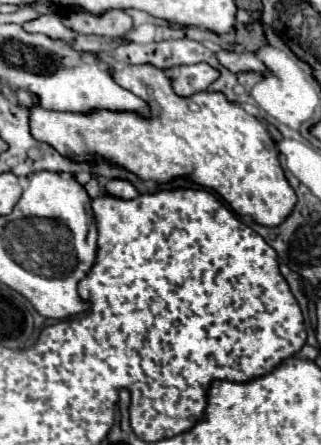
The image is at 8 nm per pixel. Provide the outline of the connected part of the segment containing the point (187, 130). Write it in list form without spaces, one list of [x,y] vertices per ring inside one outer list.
[[[126,66],[124,70],[110,70],[114,80],[130,90],[132,94],[140,96],[150,104],[152,118],[144,120],[132,112],[108,112],[98,110],[90,116],[84,114],[68,114],[68,112],[50,112],[40,108],[36,102],[30,110],[30,130],[38,142],[52,146],[60,156],[70,158],[74,162],[94,162],[94,160],[108,160],[132,174],[136,174],[142,182],[146,180],[160,180],[162,184],[172,182],[174,174],[188,174],[188,180],[214,190],[238,216],[252,216],[254,222],[274,228],[282,224],[296,206],[296,194],[290,188],[284,170],[278,162],[276,144],[266,130],[266,126],[250,116],[240,106],[228,102],[220,92],[198,92],[190,98],[180,98],[174,94],[170,86],[170,78],[164,70],[154,66]]]

